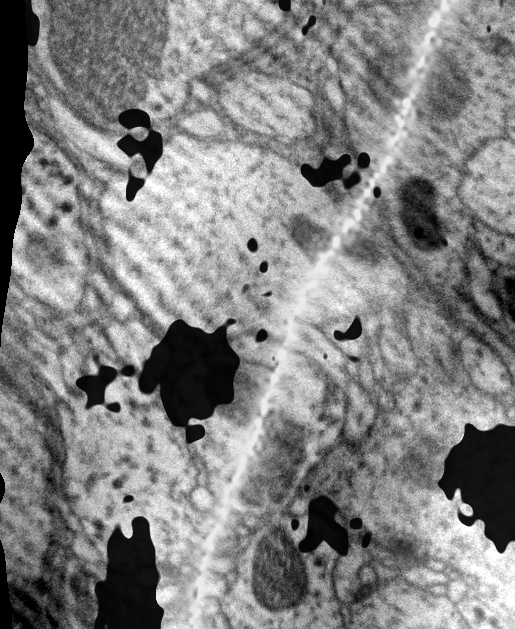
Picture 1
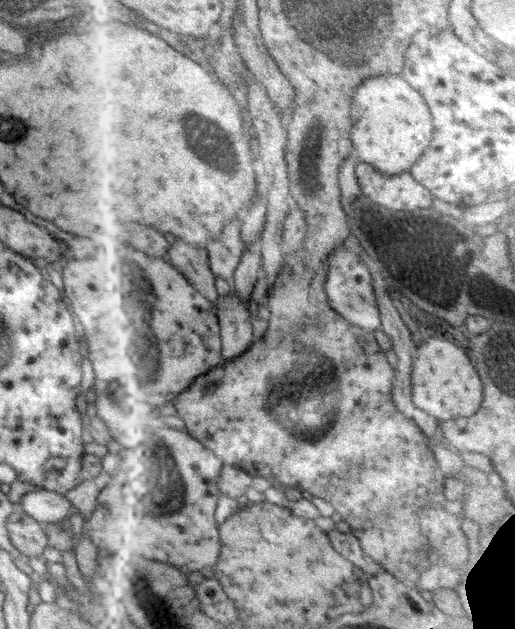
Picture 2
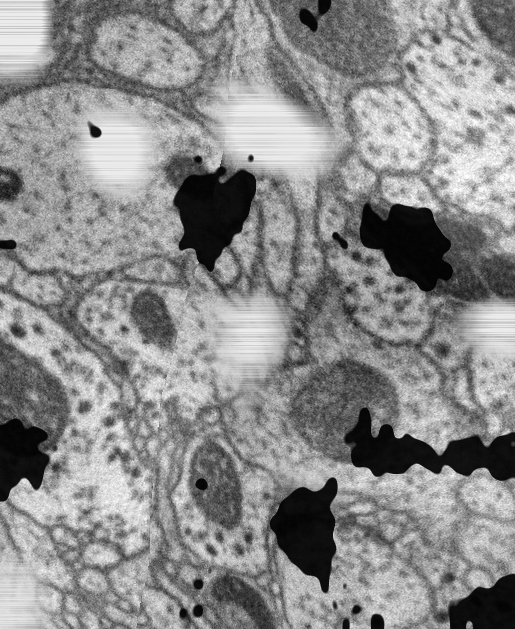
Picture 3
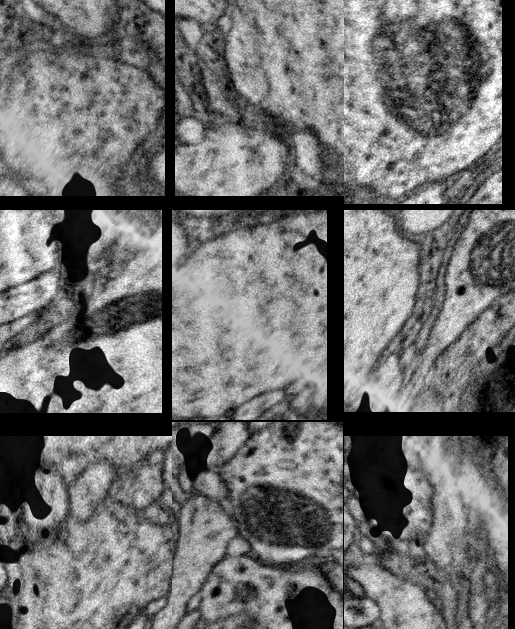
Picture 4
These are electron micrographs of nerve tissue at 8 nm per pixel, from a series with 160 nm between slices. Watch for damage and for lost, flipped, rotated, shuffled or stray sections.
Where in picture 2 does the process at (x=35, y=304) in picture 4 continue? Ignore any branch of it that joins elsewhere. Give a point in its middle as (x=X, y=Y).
(x=401, y=193)

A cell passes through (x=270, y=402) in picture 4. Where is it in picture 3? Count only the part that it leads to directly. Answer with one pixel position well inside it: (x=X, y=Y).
(x=156, y=271)

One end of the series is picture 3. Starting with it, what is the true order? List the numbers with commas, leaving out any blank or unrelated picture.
3, 2, 1, 4

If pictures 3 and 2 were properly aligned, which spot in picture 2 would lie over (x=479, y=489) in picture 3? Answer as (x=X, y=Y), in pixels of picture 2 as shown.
(x=411, y=491)

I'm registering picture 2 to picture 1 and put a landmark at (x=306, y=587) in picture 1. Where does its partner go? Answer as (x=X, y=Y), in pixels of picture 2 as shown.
(x=180, y=504)

